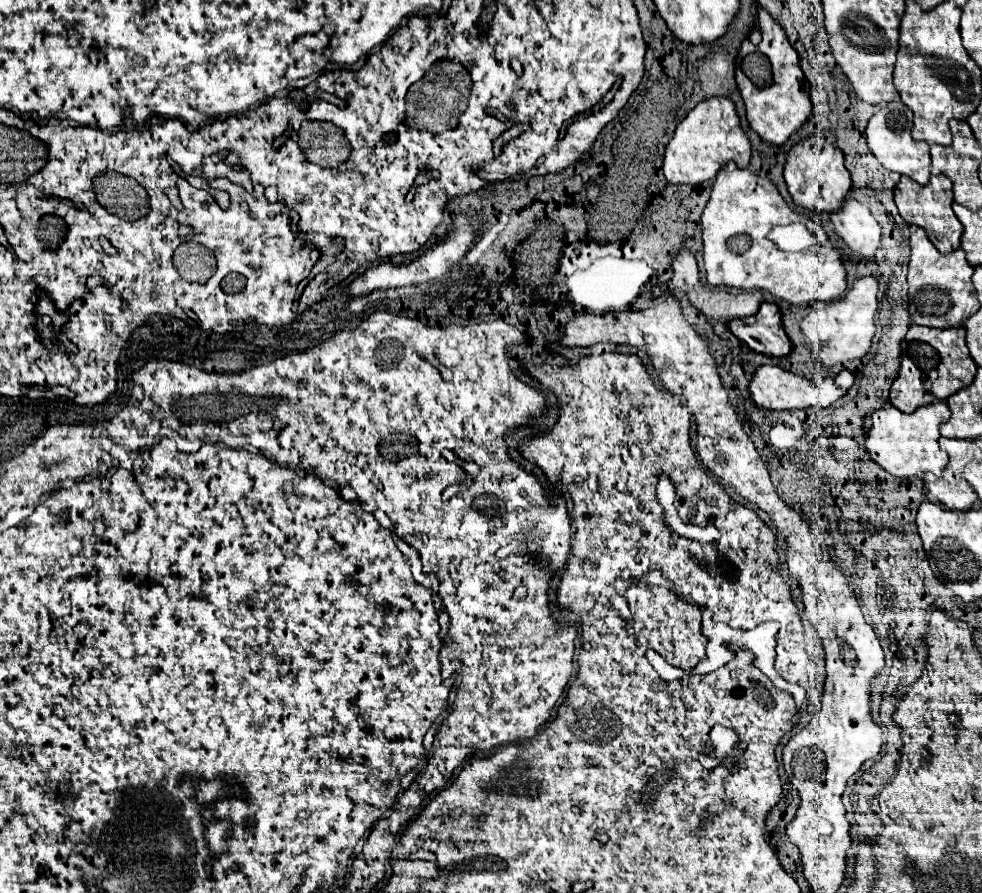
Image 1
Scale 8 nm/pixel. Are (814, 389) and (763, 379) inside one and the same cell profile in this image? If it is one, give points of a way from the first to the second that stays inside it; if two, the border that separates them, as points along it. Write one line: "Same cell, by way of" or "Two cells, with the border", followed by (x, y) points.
Same cell, by way of (789, 393)

